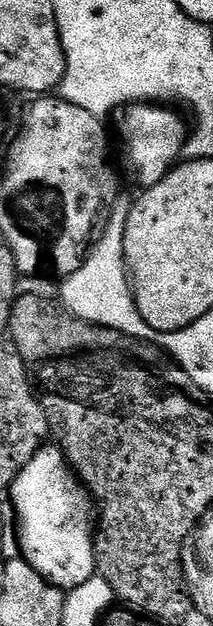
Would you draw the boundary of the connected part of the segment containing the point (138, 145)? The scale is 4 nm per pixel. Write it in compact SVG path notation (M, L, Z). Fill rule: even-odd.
M138 103L123 112L120 139L124 142L124 171L140 189L158 185L158 181L162 181L162 177L166 177L173 164L181 158L189 128L184 127L184 119L179 113L171 106L151 103Z

